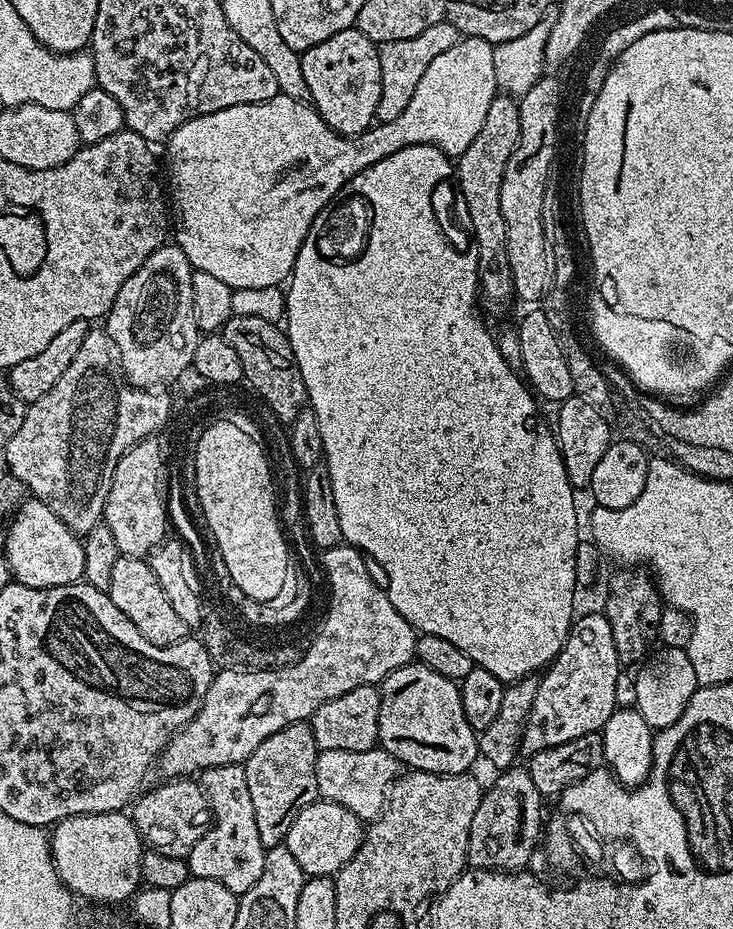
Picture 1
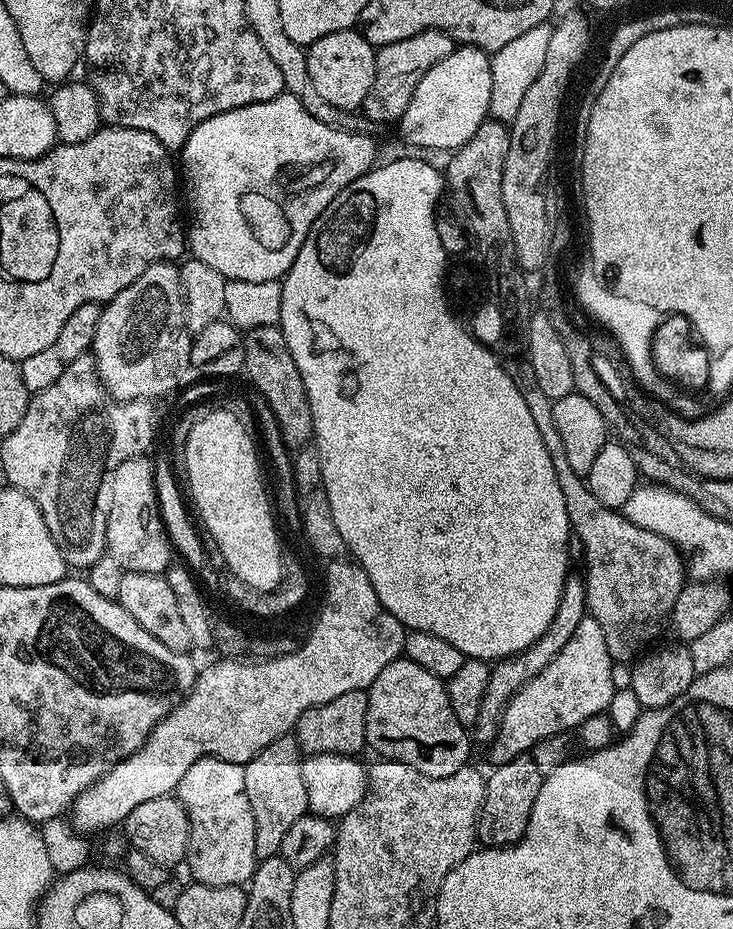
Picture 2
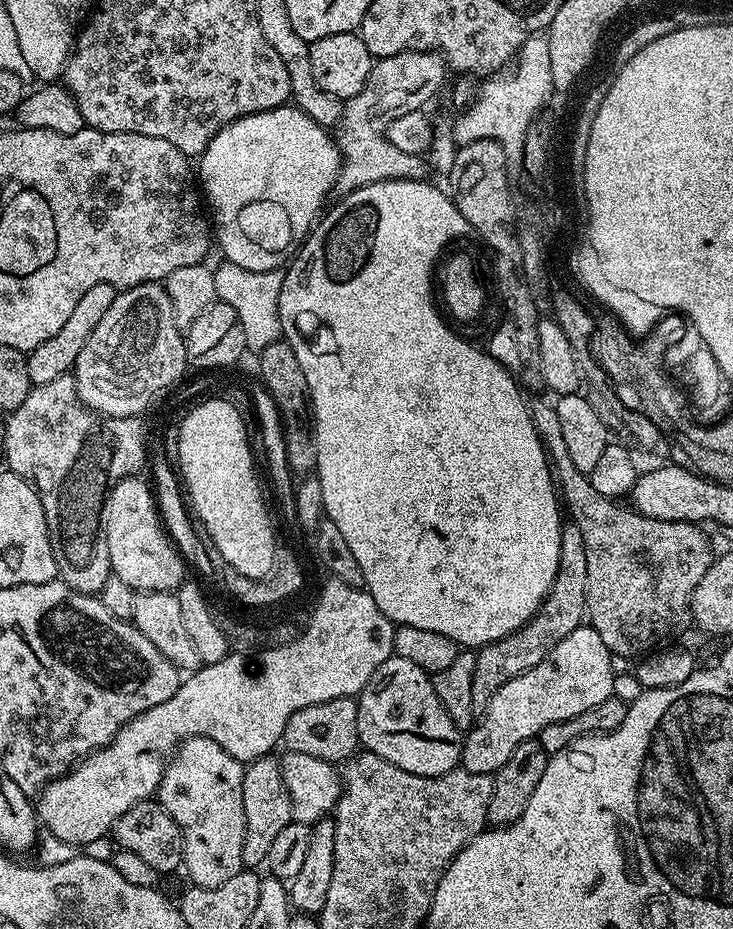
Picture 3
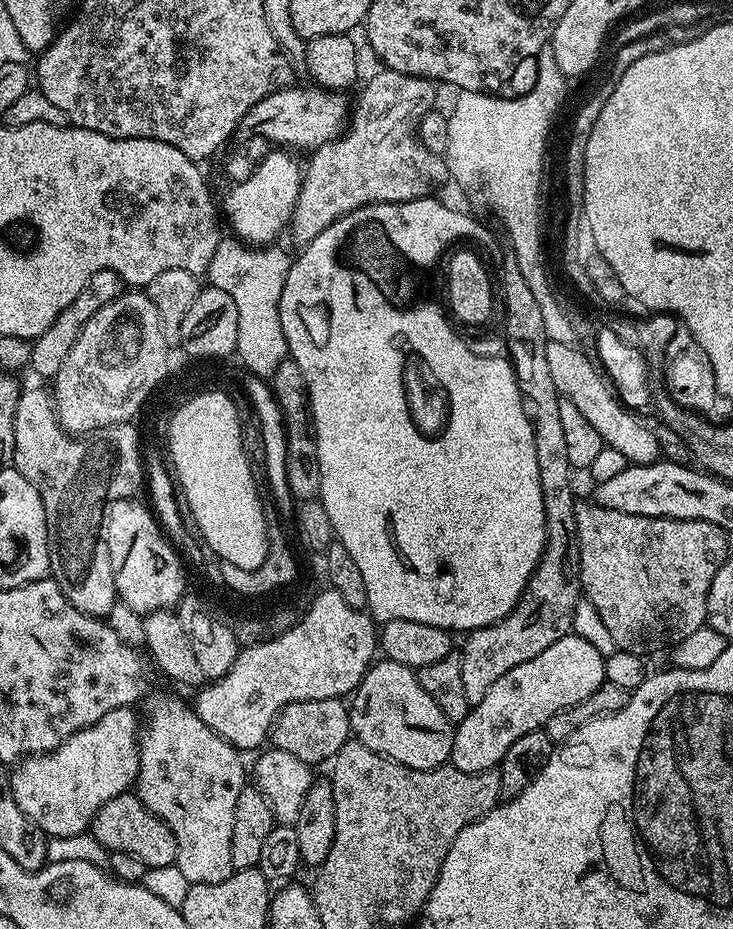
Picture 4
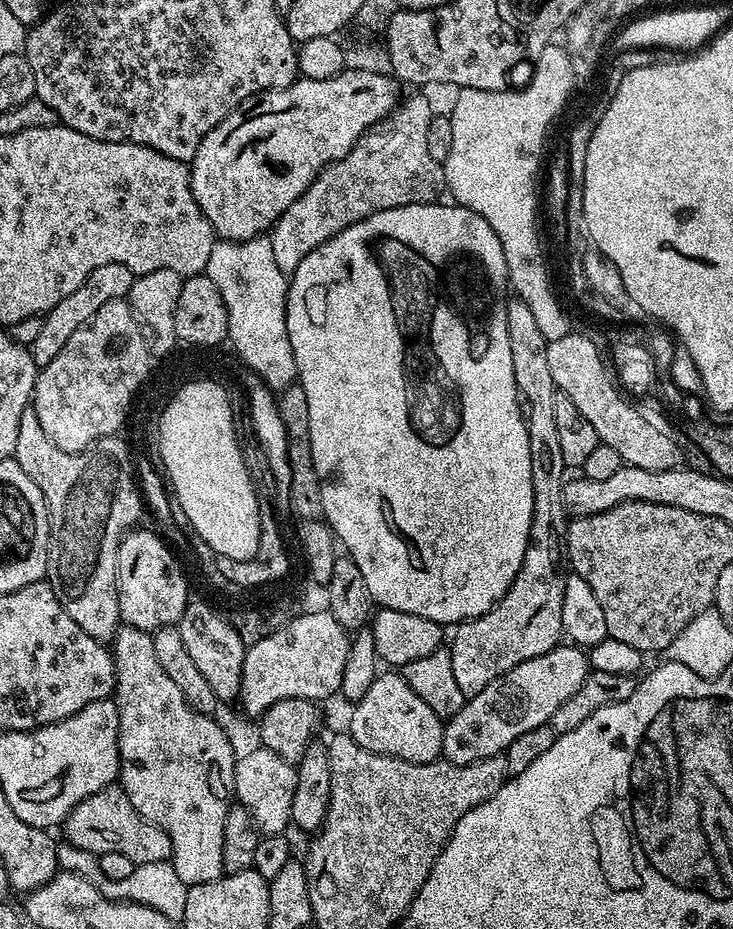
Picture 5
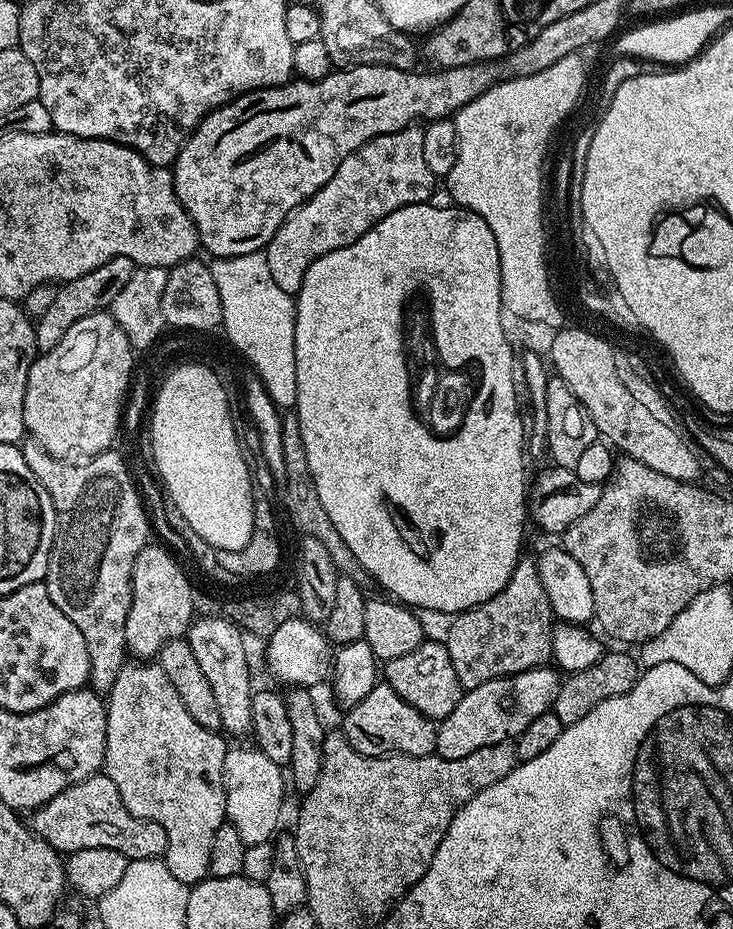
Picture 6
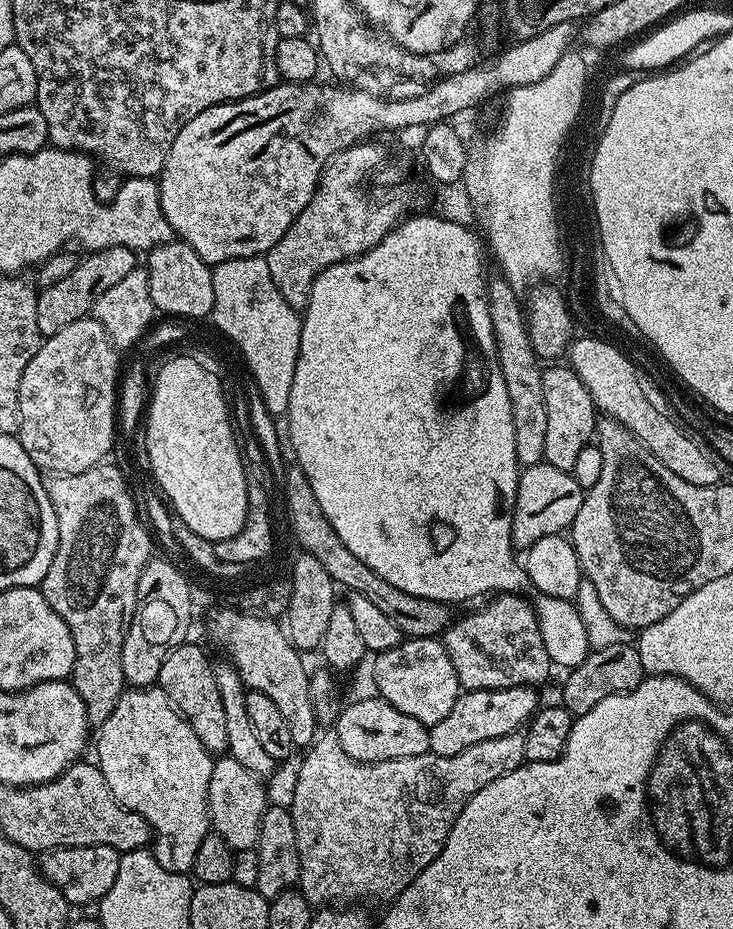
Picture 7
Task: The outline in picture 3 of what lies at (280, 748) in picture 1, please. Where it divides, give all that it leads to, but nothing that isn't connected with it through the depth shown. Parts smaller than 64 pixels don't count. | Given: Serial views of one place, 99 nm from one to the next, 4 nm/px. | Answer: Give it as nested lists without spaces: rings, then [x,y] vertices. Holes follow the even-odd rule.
[[[269,754],[251,761],[242,778],[242,810],[246,810],[246,834],[242,838],[244,868],[256,870],[267,861],[274,838],[288,824],[293,823],[290,794],[282,782],[279,759]]]

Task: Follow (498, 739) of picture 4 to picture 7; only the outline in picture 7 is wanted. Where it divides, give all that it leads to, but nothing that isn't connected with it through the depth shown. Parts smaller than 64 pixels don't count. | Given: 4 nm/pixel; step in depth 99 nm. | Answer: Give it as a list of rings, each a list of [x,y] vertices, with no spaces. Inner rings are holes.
[[[532,686],[461,691],[450,714],[446,714],[442,722],[434,722],[428,728],[428,751],[435,756],[453,756],[466,750],[466,746],[486,742],[486,738],[502,738],[511,732],[520,732],[536,715],[536,692],[537,689]]]

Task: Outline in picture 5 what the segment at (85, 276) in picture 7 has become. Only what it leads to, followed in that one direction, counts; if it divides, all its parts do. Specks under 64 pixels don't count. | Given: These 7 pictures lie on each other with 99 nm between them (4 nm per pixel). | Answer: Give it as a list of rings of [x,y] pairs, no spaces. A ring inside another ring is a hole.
[[[109,262],[106,266],[98,266],[98,270],[94,270],[94,274],[90,274],[90,278],[86,278],[86,282],[82,282],[82,286],[78,286],[78,290],[74,290],[74,294],[66,294],[66,298],[62,298],[62,302],[58,302],[58,306],[45,312],[42,330],[30,346],[37,369],[54,362],[54,358],[61,352],[62,346],[66,346],[70,334],[74,334],[74,330],[78,330],[83,324],[90,322],[90,318],[94,318],[94,314],[98,314],[98,310],[102,310],[102,306],[106,306],[106,302],[125,299],[136,278],[129,268],[118,262]]]

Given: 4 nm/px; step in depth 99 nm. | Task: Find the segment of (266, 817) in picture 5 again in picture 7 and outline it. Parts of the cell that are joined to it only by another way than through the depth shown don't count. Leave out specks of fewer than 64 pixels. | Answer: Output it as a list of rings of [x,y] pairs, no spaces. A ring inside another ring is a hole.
[[[221,755],[212,765],[210,786],[208,787],[210,828],[236,852],[255,848],[260,843],[262,814],[270,804],[270,799],[268,800],[267,794],[264,793],[264,784],[265,781],[261,777],[246,770],[246,766],[242,766],[242,762],[238,762],[230,755]]]

